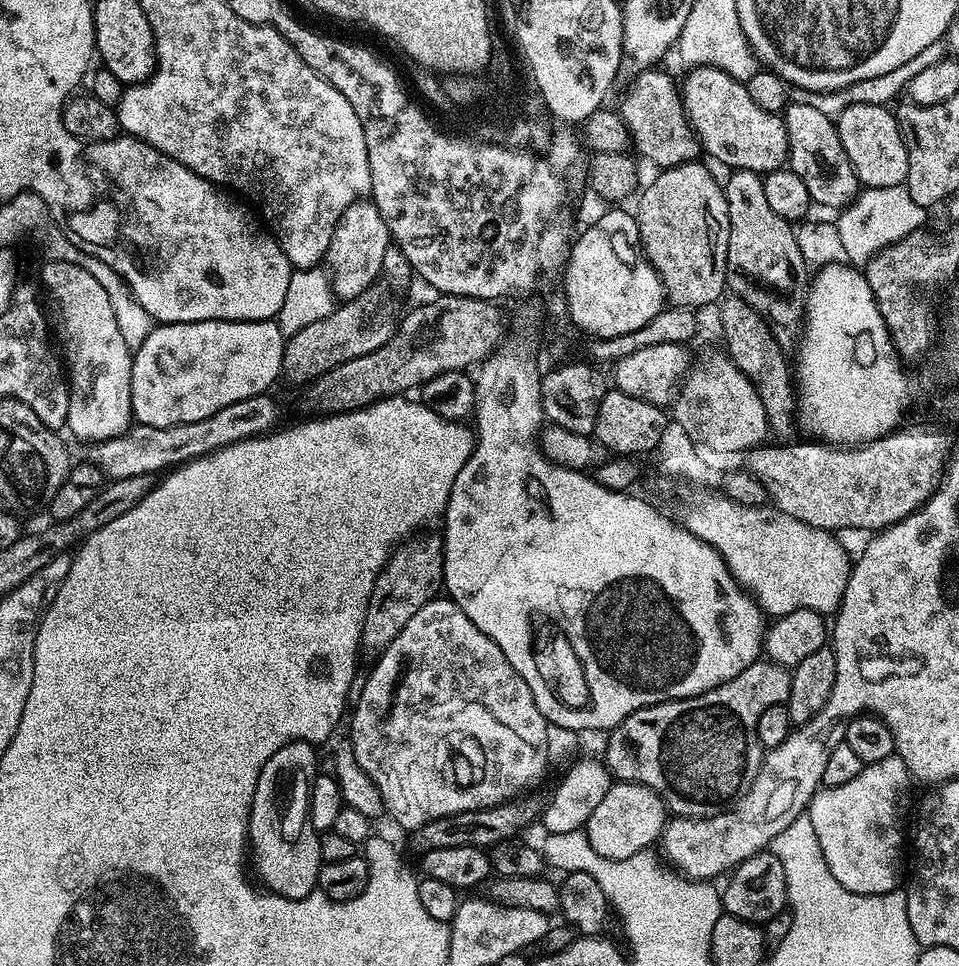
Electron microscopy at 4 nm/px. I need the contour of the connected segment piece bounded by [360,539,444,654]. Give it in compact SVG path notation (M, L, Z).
M439 539L416 540L404 542L393 551L388 563L380 571L374 582L374 590L370 594L370 602L366 606L366 618L360 635L361 649L366 653L379 654L390 642L422 610L427 600L437 599L442 592L444 578L444 545Z

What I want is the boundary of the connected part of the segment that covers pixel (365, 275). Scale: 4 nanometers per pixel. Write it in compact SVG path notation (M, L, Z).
M368 198L354 201L338 222L338 226L330 238L326 257L327 267L332 275L331 282L335 295L341 301L355 300L367 288L373 287L379 281L376 279L381 279L386 250L389 246L390 233L375 204Z

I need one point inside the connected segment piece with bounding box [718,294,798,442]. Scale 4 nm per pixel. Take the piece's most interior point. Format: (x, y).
(751, 346)

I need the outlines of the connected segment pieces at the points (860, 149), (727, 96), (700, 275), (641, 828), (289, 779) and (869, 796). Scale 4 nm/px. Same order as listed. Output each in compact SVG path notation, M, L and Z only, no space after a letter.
M855 104L846 106L846 110L842 110L842 114L834 120L842 150L846 150L865 189L903 185L908 178L908 151L904 135L900 133L900 123L895 115L888 111L883 104Z
M693 67L688 73L690 73L689 76L685 78L684 84L682 80L682 87L679 89L680 98L684 101L684 114L688 117L688 125L692 128L695 139L697 141L700 139L701 146L704 147L714 159L725 164L725 169L728 170L745 168L751 172L759 172L761 174L772 172L775 168L785 167L788 159L788 131L784 125L783 115L762 110L762 106L757 106L757 104L754 103L754 98L750 98L747 83L730 78L730 74L726 74L722 70L718 70L716 67Z
M676 162L665 167L639 193L640 201L634 207L638 226L638 244L647 261L656 271L656 279L662 282L664 295L669 305L678 308L699 310L703 304L715 305L725 295L724 272L726 260L723 255L712 253L712 232L708 229L708 204L716 206L724 203L724 190L721 181L712 177L712 172L704 164Z
M632 780L619 781L613 783L605 798L598 802L597 809L585 824L584 833L598 855L621 860L651 847L663 831L667 818L664 801L652 788Z
M292 740L283 744L275 754L262 766L260 777L254 790L252 809L248 815L248 839L251 851L256 851L256 872L264 879L263 887L277 896L285 896L291 900L300 900L303 896L311 896L317 891L316 879L320 873L320 838L316 827L310 822L308 807L310 806L310 790L312 781L318 775L316 769L316 752L307 740Z
M899 756L886 758L881 764L869 764L861 770L858 778L850 778L842 786L821 787L812 795L806 815L814 826L814 834L822 846L822 854L830 866L830 874L858 894L886 894L897 891L896 863L900 860L900 843L904 836L900 833L900 799L908 788L910 773Z

